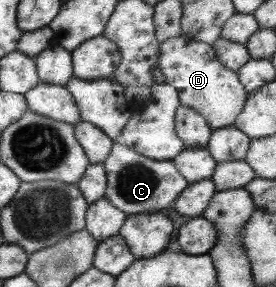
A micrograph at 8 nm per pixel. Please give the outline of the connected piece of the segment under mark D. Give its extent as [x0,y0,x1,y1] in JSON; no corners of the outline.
[156,35,248,131]

